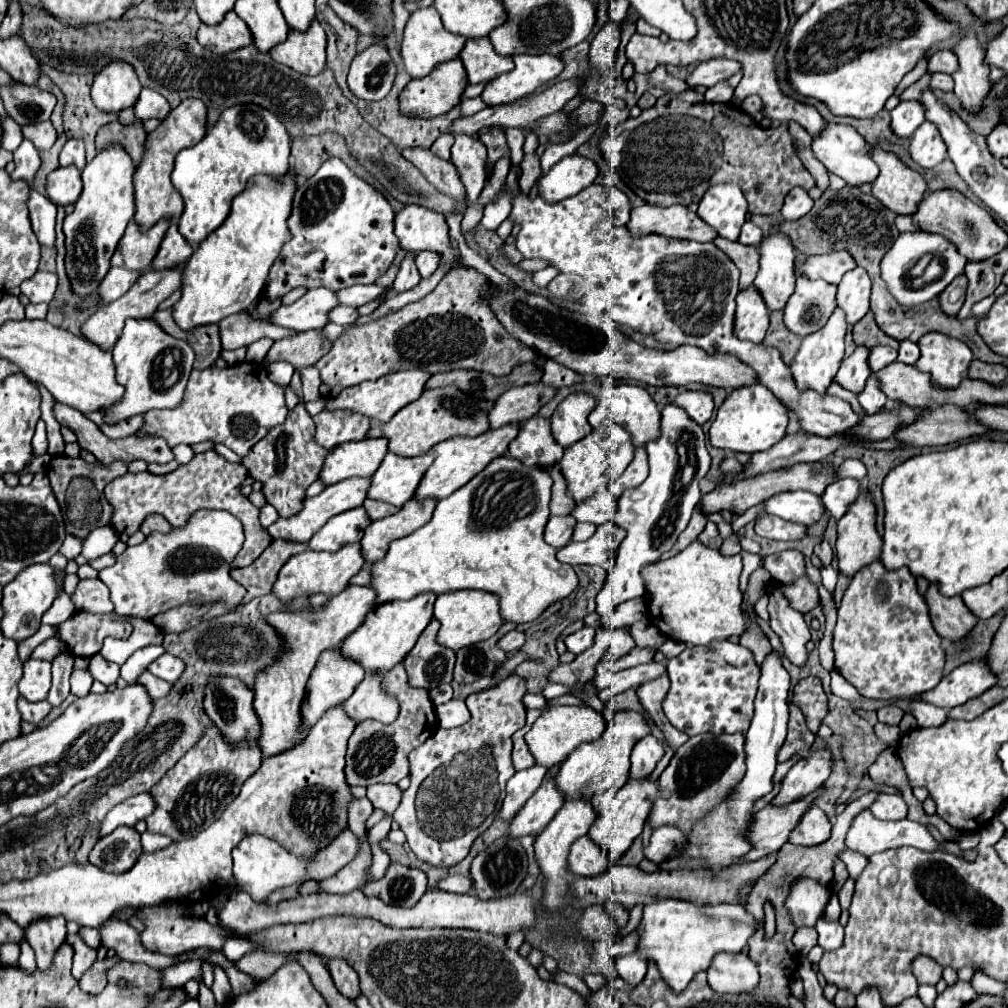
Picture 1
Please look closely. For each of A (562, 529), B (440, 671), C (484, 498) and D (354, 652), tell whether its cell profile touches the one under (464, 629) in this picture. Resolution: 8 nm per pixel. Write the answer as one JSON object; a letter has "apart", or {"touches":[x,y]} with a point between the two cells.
{"A":"apart","B":{"touches":[436,641]},"C":{"touches":[481,591]},"D":{"touches":[433,606]}}

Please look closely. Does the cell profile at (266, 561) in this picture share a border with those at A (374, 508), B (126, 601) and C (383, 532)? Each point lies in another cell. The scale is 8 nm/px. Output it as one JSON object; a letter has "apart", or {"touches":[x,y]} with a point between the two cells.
{"A":"apart","B":{"touches":[238,584]},"C":"apart"}

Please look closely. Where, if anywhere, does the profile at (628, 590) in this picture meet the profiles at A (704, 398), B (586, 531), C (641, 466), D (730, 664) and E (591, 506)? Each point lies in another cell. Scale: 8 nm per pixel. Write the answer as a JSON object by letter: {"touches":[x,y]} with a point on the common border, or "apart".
{"A":{"touches":[685,414]},"B":"apart","C":{"touches":[644,479]},"D":"apart","E":{"touches":[616,511]}}

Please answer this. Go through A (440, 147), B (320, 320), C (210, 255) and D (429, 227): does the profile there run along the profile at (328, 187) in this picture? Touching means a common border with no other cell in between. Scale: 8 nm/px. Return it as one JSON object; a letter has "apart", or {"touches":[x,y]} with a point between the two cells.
{"A":"apart","B":{"touches":[323,286]},"C":{"touches":[284,243]},"D":{"touches":[394,232]}}

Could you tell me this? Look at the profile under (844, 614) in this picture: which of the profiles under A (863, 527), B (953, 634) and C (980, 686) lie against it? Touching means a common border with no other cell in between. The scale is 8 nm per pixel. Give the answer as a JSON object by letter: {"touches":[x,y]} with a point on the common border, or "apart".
{"A":{"touches":[866,566]},"B":{"touches":[930,618]},"C":{"touches":[931,688]}}

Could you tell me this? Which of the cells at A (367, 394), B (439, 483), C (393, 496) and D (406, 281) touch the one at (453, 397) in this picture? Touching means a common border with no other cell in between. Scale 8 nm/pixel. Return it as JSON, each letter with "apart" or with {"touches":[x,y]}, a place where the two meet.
{"A":{"touches":[399,410]},"B":{"touches":[459,435]},"C":{"touches":[407,456]},"D":"apart"}

